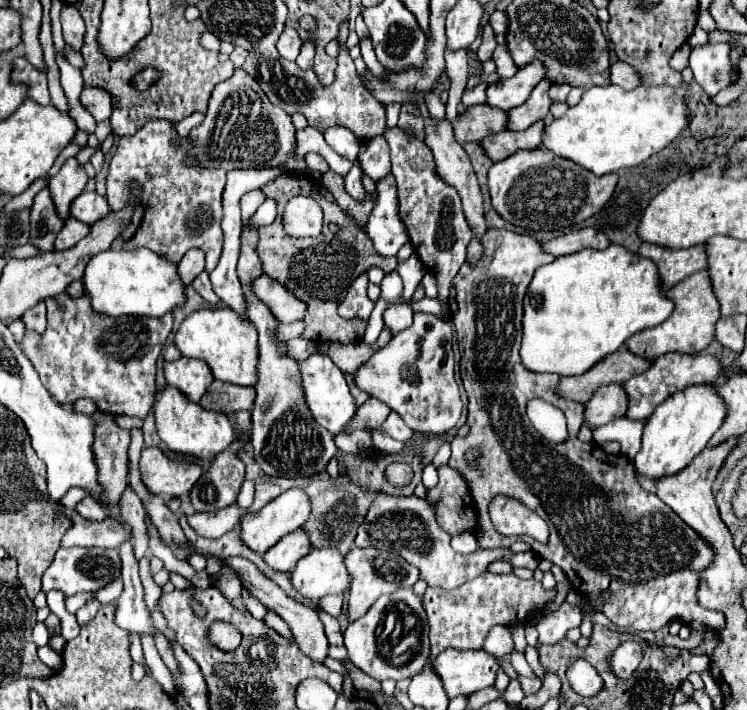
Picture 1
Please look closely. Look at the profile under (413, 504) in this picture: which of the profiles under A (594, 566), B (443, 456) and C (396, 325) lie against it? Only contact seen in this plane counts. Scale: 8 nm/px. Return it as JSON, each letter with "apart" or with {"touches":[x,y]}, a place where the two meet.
{"A":{"touches":[502,546]},"B":"apart","C":"apart"}

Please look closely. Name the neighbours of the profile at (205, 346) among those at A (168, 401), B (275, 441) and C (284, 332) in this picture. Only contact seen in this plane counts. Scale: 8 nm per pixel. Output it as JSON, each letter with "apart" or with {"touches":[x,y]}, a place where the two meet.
{"A":"apart","B":{"touches":[257,346]},"C":"apart"}

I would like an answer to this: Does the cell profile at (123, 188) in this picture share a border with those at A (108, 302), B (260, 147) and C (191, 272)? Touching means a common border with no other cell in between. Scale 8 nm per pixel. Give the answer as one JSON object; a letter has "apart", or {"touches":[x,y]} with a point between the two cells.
{"A":{"touches":[152,251]},"B":{"touches":[208,166]},"C":{"touches":[198,249]}}

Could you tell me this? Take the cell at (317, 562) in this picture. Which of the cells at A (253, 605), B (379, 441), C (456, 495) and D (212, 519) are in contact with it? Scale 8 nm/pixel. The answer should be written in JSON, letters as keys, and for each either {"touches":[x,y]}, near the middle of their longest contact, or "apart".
{"A":"apart","B":"apart","C":"apart","D":"apart"}

